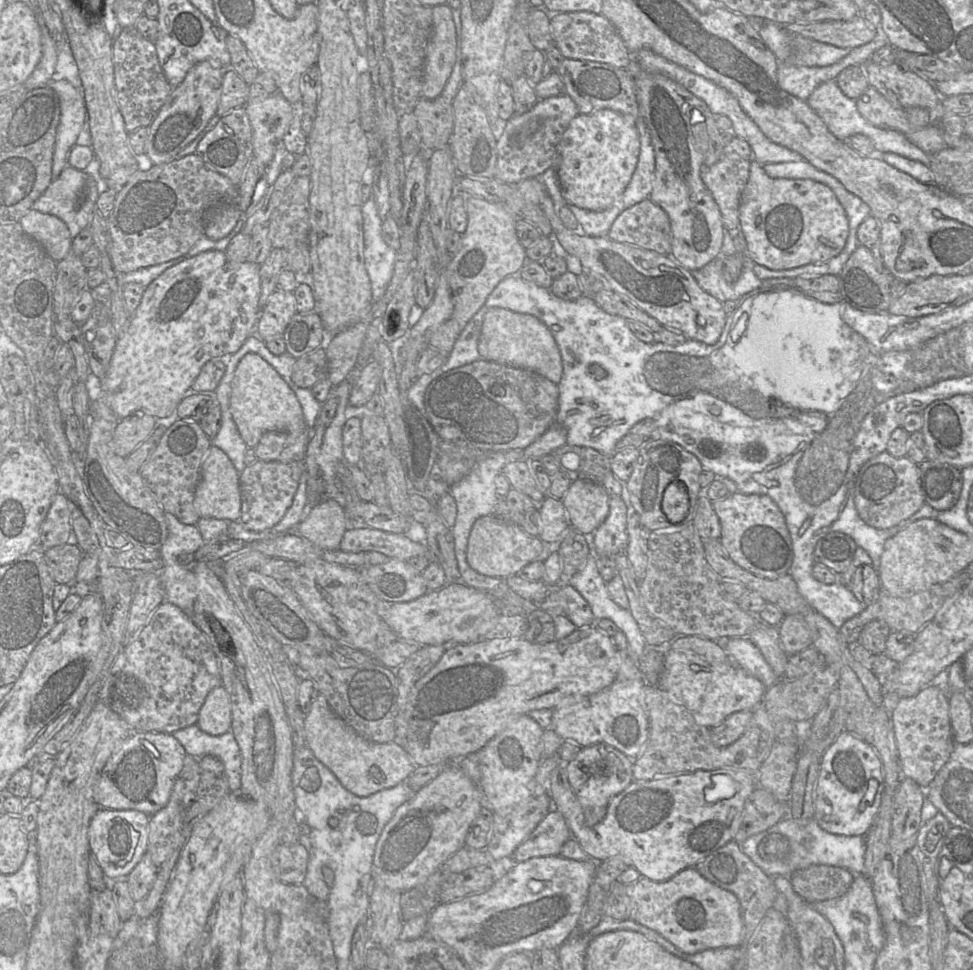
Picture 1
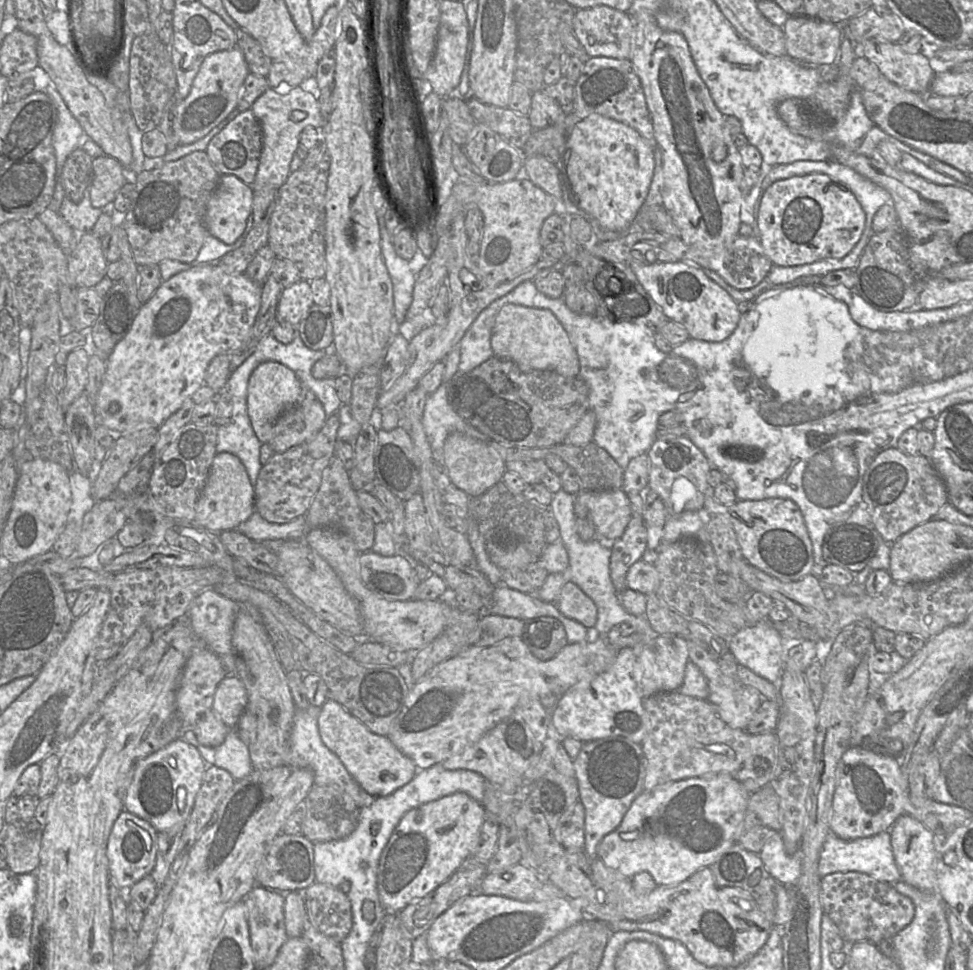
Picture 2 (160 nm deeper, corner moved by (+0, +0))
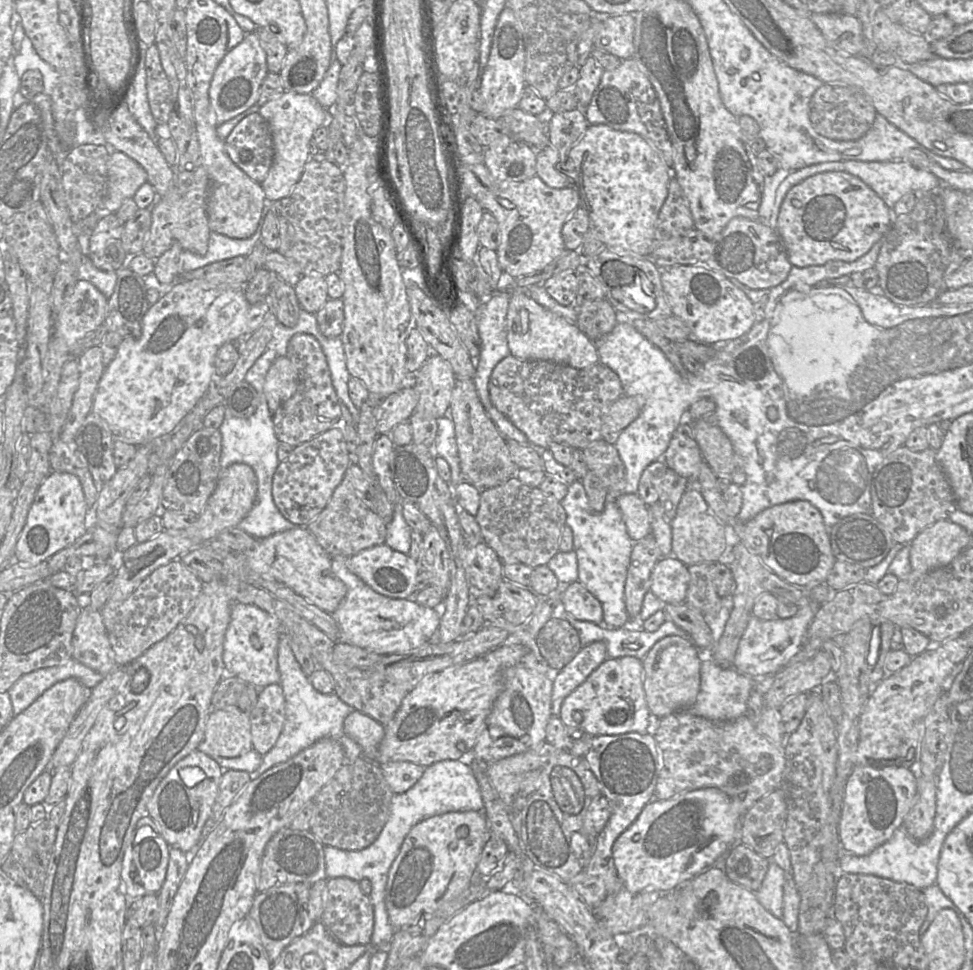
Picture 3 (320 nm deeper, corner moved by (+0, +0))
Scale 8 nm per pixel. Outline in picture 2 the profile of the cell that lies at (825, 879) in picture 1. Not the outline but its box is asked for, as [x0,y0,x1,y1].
[820,872,913,945]

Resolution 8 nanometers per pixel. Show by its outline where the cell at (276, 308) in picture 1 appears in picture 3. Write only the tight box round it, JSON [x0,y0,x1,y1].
[294,275,329,314]

